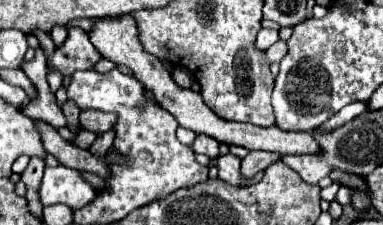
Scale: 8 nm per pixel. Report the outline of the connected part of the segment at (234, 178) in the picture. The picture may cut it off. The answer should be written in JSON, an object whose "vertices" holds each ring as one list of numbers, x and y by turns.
{"vertices":[[230,153,218,157,218,171,220,171,220,179,222,181,238,185,238,187,248,187,252,183,258,183,264,175,264,171,260,171,259,174,254,175,254,179,244,179,240,175,240,159,230,155]]}

